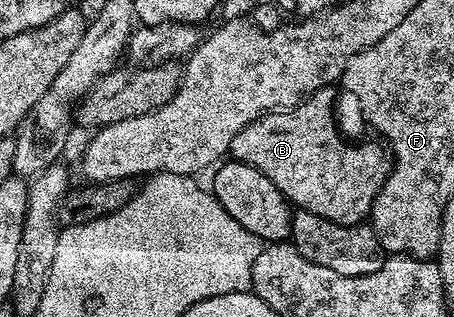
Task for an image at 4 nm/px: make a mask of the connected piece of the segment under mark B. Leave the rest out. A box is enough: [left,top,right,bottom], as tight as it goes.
[230,86,390,226]

